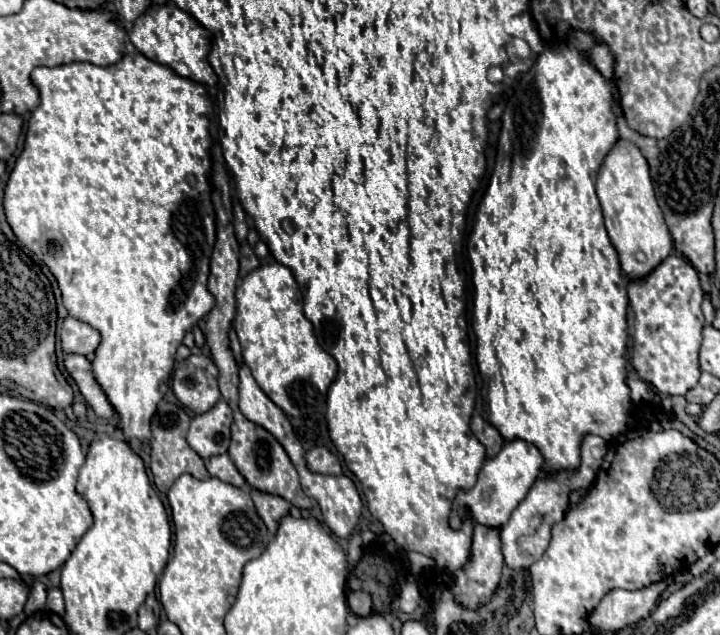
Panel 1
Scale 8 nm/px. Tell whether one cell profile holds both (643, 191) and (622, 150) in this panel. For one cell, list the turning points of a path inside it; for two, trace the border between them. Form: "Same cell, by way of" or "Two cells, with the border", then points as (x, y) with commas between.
Same cell, by way of (635, 170)

